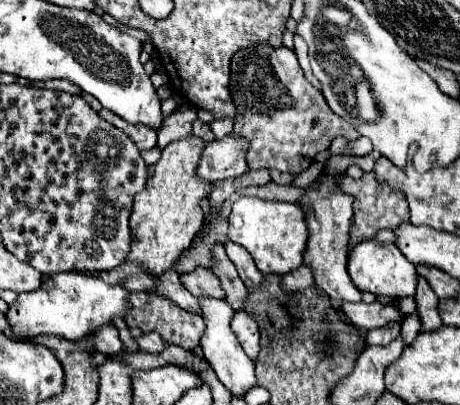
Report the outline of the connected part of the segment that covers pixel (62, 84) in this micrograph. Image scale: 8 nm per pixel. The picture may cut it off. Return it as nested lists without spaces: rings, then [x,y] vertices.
[[[65,79],[33,81],[29,84],[29,86],[36,88],[59,90],[59,91],[68,91],[68,93],[72,93],[72,95],[82,95],[82,89],[80,89],[78,85],[74,85],[74,83],[70,83],[70,81]]]

